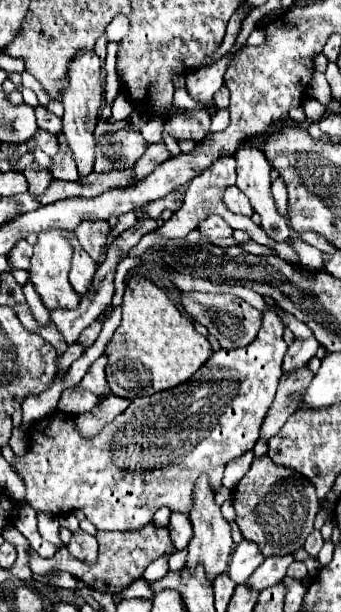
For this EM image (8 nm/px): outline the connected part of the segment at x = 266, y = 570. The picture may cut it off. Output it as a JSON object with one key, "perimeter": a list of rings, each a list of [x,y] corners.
{"perimeter":[[[294,555],[292,557],[268,557],[268,559],[264,559],[264,563],[250,575],[248,585],[254,587],[256,591],[262,591],[270,585],[280,583],[280,579],[286,575],[286,569],[292,561],[294,561]]]}

